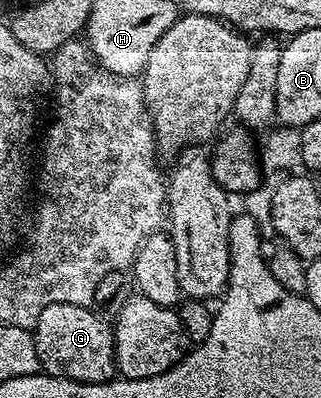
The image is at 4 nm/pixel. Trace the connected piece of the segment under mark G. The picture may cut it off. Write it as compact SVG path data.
M47 304L39 312L36 326L32 327L33 343L37 359L41 361L41 370L54 374L57 378L70 378L76 382L108 382L114 377L113 331L108 321L104 322L89 306L75 304Z

